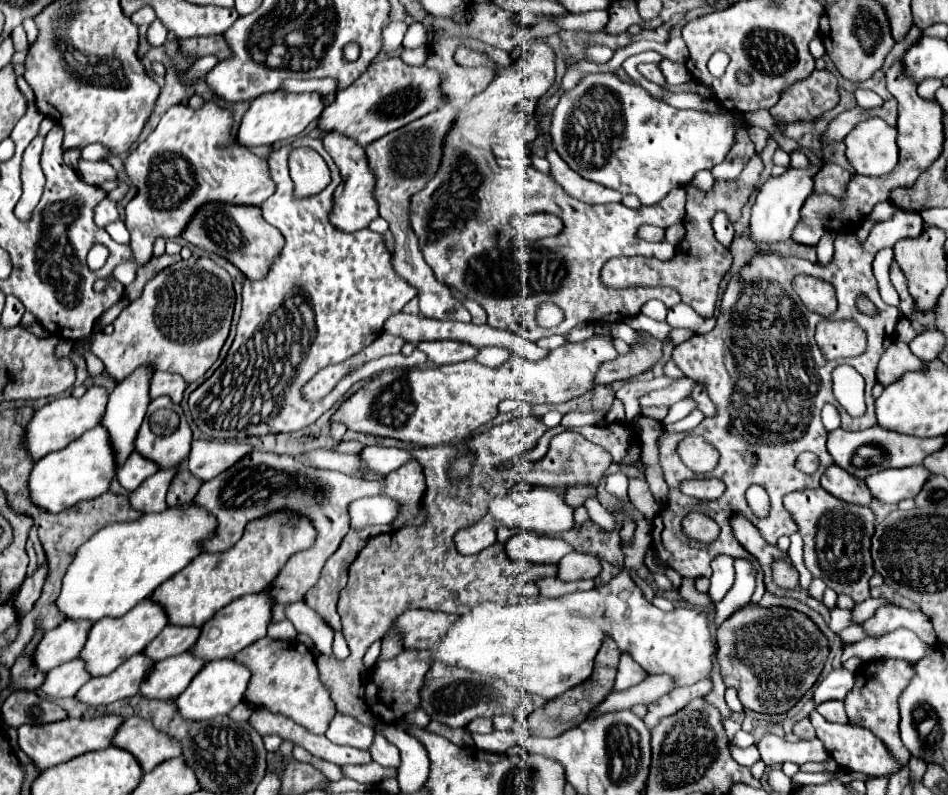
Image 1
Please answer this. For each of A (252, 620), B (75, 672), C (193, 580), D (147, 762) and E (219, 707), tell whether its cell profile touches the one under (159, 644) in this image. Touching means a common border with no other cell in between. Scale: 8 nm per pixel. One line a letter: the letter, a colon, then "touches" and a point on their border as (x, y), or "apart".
A: touches (197, 639)
B: apart
C: touches (185, 625)
D: apart
E: apart

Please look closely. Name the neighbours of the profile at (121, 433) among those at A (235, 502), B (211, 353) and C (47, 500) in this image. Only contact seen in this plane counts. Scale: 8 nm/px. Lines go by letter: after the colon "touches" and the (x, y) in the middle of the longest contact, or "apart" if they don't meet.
A: apart
B: touches (137, 368)
C: touches (111, 443)

